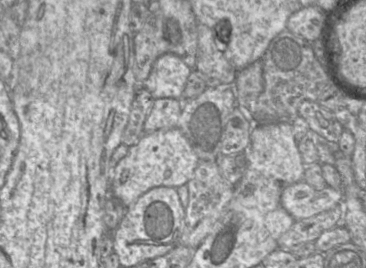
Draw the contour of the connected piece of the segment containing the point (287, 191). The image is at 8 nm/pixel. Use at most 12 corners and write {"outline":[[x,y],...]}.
{"outline":[[302,180],[280,202],[297,221],[340,204],[343,192],[317,190]]}

